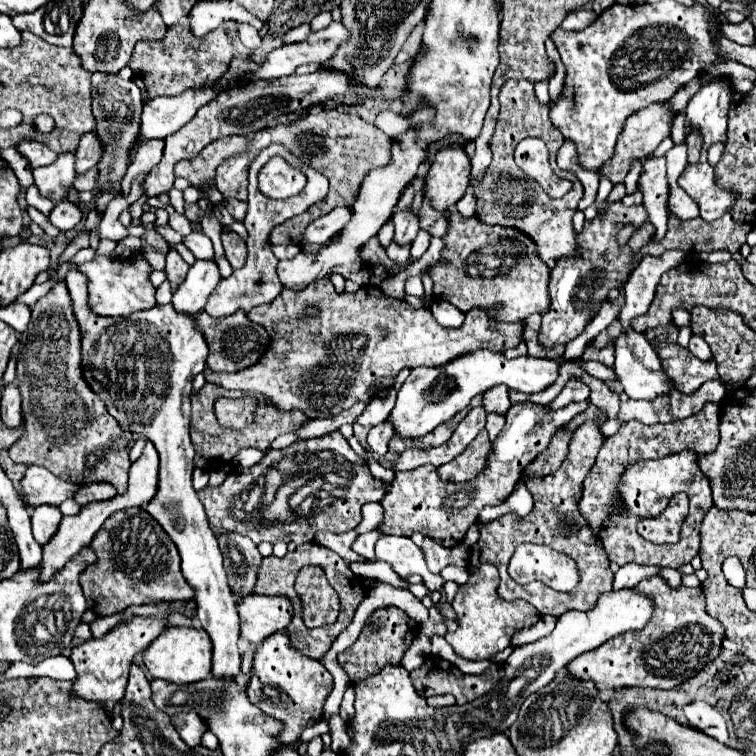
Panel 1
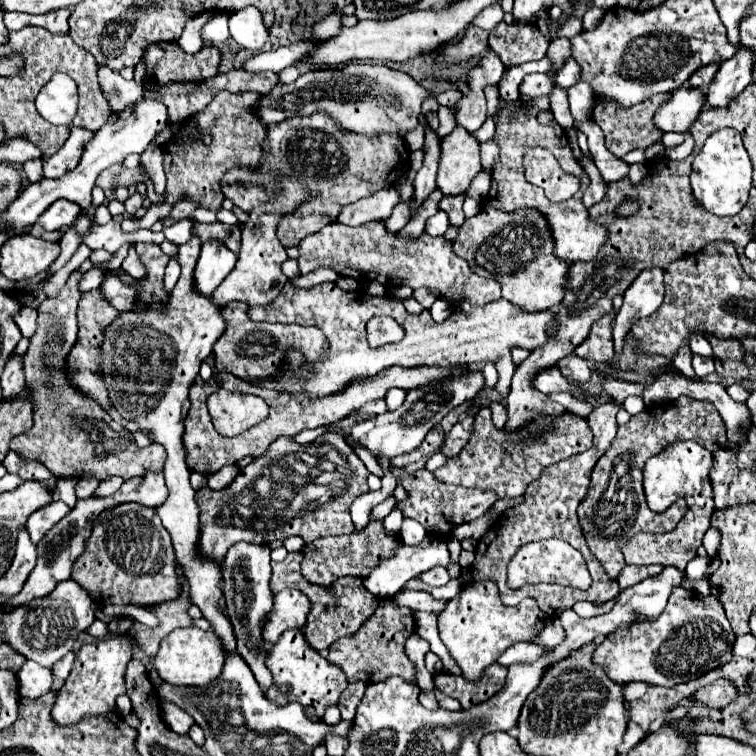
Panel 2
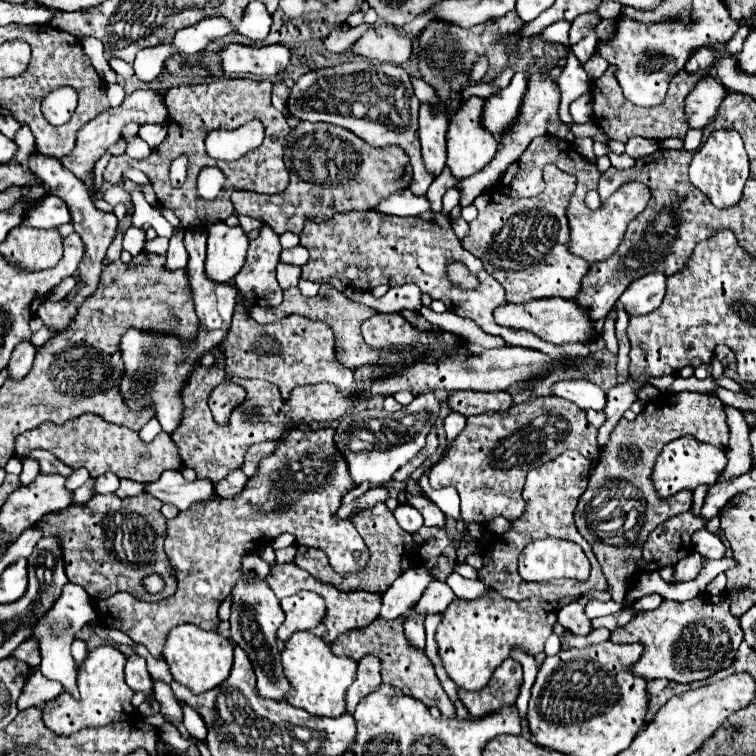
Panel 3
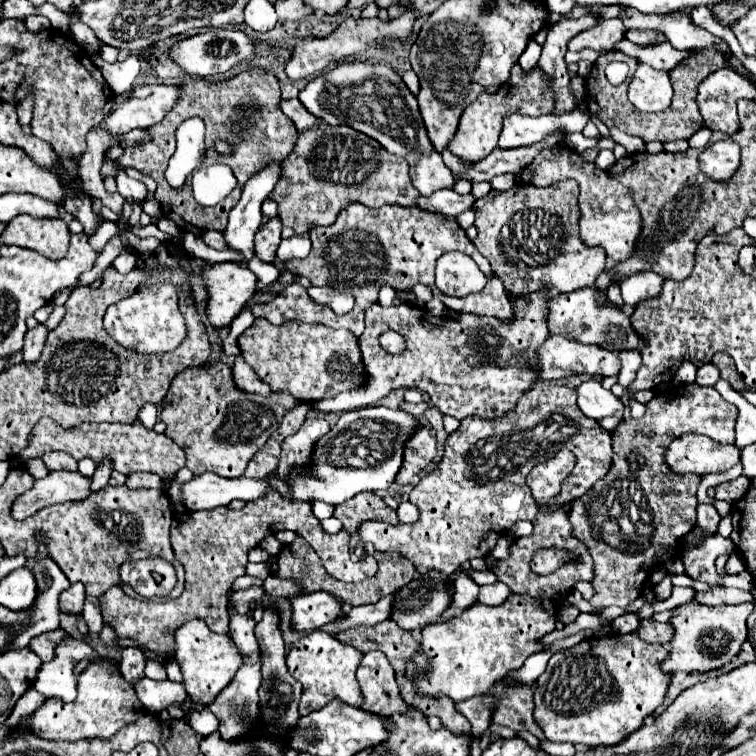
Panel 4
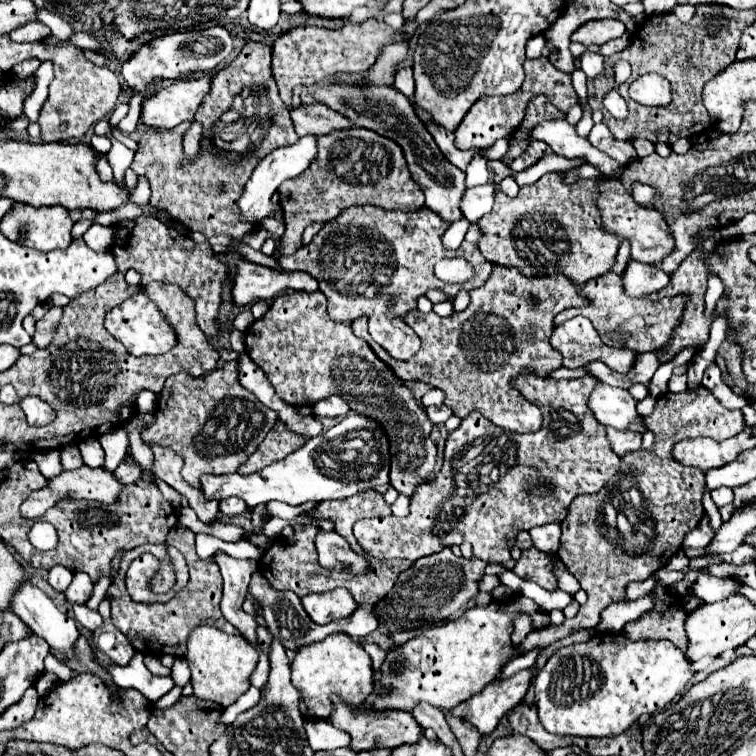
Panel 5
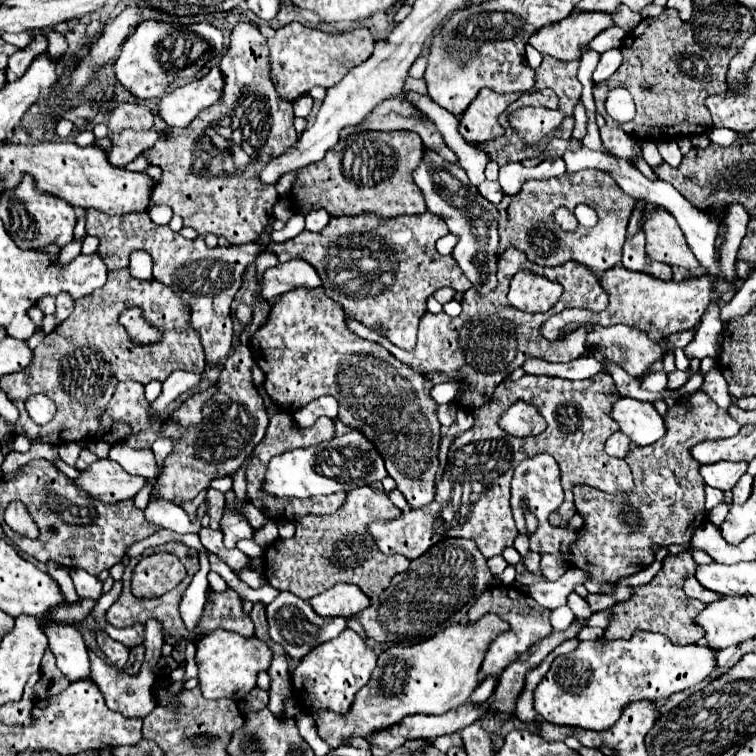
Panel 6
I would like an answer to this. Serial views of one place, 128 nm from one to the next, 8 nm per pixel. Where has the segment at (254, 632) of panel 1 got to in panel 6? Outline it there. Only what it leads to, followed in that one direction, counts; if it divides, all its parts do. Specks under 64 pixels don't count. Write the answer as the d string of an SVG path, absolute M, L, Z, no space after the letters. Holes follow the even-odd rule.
M336 584L330 590L314 596L310 600L312 608L320 614L320 616L356 616L358 612L366 610L370 606L370 598L356 588L356 584Z

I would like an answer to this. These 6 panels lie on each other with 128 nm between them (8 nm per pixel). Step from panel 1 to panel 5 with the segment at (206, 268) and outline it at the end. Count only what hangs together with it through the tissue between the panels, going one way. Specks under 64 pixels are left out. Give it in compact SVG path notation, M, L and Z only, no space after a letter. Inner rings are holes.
M308 134L308 136L300 136L296 144L292 146L284 146L284 148L276 148L276 152L270 152L264 160L260 160L260 164L254 168L252 178L248 180L244 194L240 198L240 210L244 220L260 224L262 218L266 218L268 214L273 214L274 217L284 223L283 212L279 204L272 203L272 194L278 190L278 186L288 180L288 178L296 178L300 176L304 170L310 168L310 164L316 160L318 154L318 136L316 134Z

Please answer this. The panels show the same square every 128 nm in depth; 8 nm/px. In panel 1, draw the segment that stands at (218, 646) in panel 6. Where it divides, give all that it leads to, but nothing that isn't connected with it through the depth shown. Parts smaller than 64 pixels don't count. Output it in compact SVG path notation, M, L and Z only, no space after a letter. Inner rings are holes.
M168 626L146 650L144 664L152 678L164 678L174 684L190 684L212 676L212 640L202 628Z

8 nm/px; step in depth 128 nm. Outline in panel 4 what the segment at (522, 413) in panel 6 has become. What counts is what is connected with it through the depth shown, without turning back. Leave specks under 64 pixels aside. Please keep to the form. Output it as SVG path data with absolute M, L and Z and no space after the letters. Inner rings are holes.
M540 288L528 296L512 296L512 318L500 320L496 316L480 316L480 314L460 314L454 320L448 318L432 318L424 308L412 308L406 304L394 308L382 308L374 304L366 310L366 330L360 336L360 348L364 356L364 366L370 376L364 388L338 394L330 400L320 400L314 404L314 410L324 414L328 412L346 412L364 406L372 406L376 400L384 398L388 392L396 388L418 388L428 392L430 402L446 416L454 416L462 420L466 416L480 416L480 418L502 418L512 412L522 396L524 390L542 382L538 374L538 348L548 338L548 302L552 298L550 288ZM376 330L396 330L406 338L408 350L400 356L392 356L380 348L376 342Z

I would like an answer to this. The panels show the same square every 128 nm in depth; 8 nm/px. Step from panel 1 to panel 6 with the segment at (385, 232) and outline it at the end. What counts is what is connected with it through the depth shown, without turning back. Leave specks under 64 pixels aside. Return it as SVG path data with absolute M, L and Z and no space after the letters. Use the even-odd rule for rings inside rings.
M426 150L422 164L414 172L414 182L420 186L426 198L426 206L430 212L442 216L450 228L450 232L458 238L454 246L452 258L462 268L462 272L472 282L474 290L482 296L496 290L496 272L498 272L498 218L500 212L494 204L484 200L484 196L470 184L466 172L458 164L446 164L442 156L434 150Z

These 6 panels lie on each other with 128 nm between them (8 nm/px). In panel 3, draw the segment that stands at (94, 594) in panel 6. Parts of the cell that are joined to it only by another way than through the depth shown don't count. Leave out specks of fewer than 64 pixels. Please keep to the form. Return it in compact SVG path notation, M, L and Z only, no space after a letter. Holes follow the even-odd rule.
M66 584L62 590L62 596L56 600L56 604L50 608L48 616L44 616L44 620L40 620L40 624L36 626L34 636L40 640L40 652L42 652L42 664L38 666L40 672L48 678L48 680L56 680L64 686L66 692L70 692L72 696L76 696L78 686L76 686L76 676L78 676L78 664L72 658L70 646L74 642L74 634L88 622L92 622L92 618L96 616L96 608L92 598L86 594L86 590L78 584Z

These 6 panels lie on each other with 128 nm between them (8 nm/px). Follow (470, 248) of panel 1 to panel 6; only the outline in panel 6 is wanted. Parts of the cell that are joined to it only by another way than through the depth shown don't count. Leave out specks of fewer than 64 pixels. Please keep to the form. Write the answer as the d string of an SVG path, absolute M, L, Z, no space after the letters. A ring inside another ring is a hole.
M596 168L580 170L580 172L576 172L576 176L562 174L562 176L550 178L550 180L528 180L516 196L504 196L504 200L498 204L498 212L500 212L500 254L504 252L504 248L508 248L508 244L512 244L512 246L524 250L532 262L542 264L542 266L560 266L568 260L576 260L576 262L586 264L594 272L604 272L622 260L626 226L628 226L628 220L630 220L634 206L636 206L636 200L630 194L620 190L620 186L612 178L612 174L596 170ZM580 202L586 202L592 208L596 208L598 218L600 218L598 226L594 230L576 228L574 232L564 232L562 228L554 228L554 224L552 224L552 220L548 220L548 216L552 216L552 212L558 206L566 206L572 210Z

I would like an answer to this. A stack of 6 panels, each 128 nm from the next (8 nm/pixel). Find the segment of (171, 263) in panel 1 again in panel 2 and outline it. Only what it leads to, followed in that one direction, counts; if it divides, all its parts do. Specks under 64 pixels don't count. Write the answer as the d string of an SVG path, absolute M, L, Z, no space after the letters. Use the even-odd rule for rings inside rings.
M192 234L186 244L178 246L178 260L182 266L182 274L178 284L174 286L168 312L124 312L116 324L106 330L108 340L104 340L102 348L102 368L106 374L106 384L110 392L110 400L120 412L122 418L138 422L140 430L150 430L152 440L166 448L166 464L164 478L170 490L168 500L156 508L164 528L172 536L172 544L176 550L178 562L184 566L184 574L190 580L190 598L202 610L204 618L208 618L214 626L214 632L224 644L224 650L232 652L236 648L232 626L228 624L226 612L220 612L220 568L216 562L202 560L196 552L198 540L198 504L194 500L194 488L190 486L190 470L184 462L182 450L182 434L184 434L184 418L190 408L188 388L196 380L202 360L212 354L212 348L220 334L226 332L226 320L222 316L222 308L212 302L212 298L196 292L194 284L194 268L200 256L202 240Z

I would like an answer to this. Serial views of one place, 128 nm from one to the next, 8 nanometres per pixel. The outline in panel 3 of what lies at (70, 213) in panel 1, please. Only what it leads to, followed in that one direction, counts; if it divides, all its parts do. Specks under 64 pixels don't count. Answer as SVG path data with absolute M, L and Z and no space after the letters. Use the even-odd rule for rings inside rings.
M52 194L42 196L24 210L24 224L32 228L60 228L66 222L70 222L68 208Z

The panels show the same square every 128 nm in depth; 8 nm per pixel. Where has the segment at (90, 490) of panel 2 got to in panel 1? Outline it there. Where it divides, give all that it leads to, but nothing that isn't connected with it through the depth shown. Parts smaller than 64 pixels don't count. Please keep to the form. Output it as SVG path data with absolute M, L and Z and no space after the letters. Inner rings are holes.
M30 466L28 472L24 474L24 480L20 482L20 496L30 504L30 506L40 506L40 504L62 504L66 498L72 498L80 490L78 484L64 482L56 478L52 472L40 466Z

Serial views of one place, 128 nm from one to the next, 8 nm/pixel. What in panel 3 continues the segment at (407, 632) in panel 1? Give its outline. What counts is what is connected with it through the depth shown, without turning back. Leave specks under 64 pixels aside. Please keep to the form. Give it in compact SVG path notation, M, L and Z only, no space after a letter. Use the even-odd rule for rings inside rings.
M404 616L396 618L396 620L384 620L384 618L376 618L372 624L364 626L364 628L354 628L352 632L344 632L340 634L334 642L332 642L332 652L336 656L352 656L354 660L360 660L366 654L374 654L384 662L382 668L382 680L384 684L390 684L392 688L400 690L406 696L412 696L420 702L424 702L426 706L436 706L444 718L456 718L456 708L450 702L448 694L444 692L432 662L428 660L428 656L424 654L422 648L416 648L408 642L404 630L402 630L402 620Z

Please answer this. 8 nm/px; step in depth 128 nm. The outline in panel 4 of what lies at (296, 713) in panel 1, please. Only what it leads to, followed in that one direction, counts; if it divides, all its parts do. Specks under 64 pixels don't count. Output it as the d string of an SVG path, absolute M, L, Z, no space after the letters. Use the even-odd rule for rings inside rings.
M314 630L308 636L302 636L298 642L292 644L292 650L286 656L286 664L290 674L302 684L302 702L300 702L300 716L306 716L314 710L320 710L328 700L340 698L350 706L362 706L364 696L360 684L356 680L356 670L362 660L362 652L342 644L334 636L324 630Z

